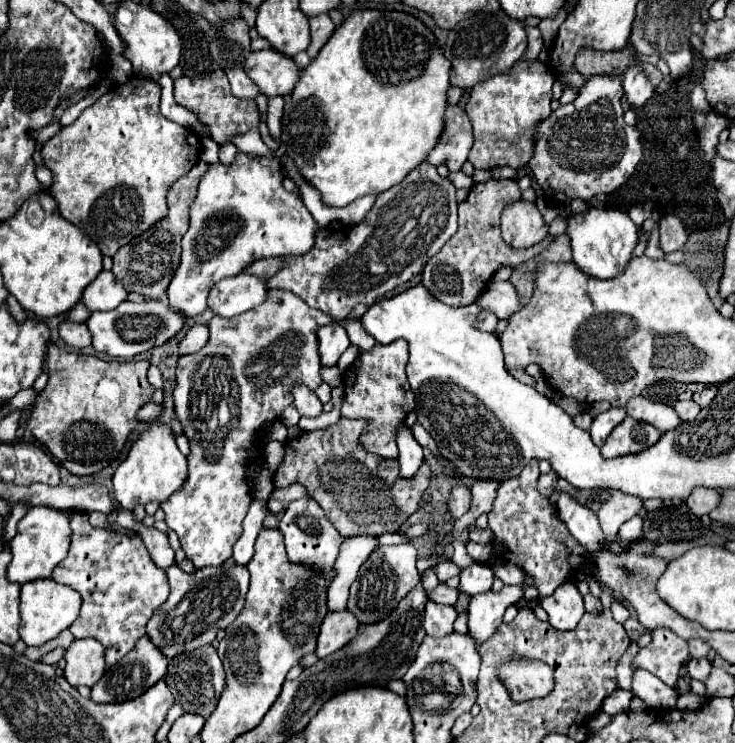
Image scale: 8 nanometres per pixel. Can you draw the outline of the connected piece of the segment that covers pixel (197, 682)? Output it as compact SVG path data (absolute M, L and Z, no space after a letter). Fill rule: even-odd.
M203 645L195 651L173 657L167 667L165 683L169 685L169 689L175 697L175 703L179 703L185 713L197 713L197 715L209 717L225 689L225 671L223 671L221 659L217 655L217 649L211 645Z

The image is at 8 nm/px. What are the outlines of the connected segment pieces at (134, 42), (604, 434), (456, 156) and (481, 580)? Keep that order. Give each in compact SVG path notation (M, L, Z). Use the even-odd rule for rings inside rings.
M123 1L123 3L119 3L119 7L115 11L113 25L125 45L123 57L127 57L133 65L133 71L143 75L145 79L151 79L157 83L161 73L169 73L179 63L181 39L179 39L177 31L165 17L151 11L149 7L143 7L133 1Z
M611 407L609 411L597 415L597 417L593 419L593 423L591 423L591 429L589 429L593 443L595 443L597 447L601 447L601 445L605 443L605 439L609 437L609 433L625 419L625 415L627 415L627 413L625 413L625 409L621 409L621 407Z
M449 103L445 109L445 127L437 145L429 151L427 161L435 167L443 163L449 171L459 171L473 147L471 131L473 129L467 113L459 105Z
M473 563L465 569L461 569L461 585L459 589L469 593L471 597L477 593L485 593L491 589L491 583L495 579L495 573L485 563Z

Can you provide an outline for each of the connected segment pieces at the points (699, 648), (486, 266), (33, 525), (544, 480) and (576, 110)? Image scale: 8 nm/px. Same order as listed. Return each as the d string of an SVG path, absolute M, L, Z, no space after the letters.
M689 639L687 645L689 645L691 657L707 657L707 653L709 653L709 649L711 649L711 647L709 647L705 641L701 641L701 639Z
M489 179L487 183L471 187L469 197L459 203L459 229L453 235L453 241L449 241L449 245L445 245L445 249L441 249L441 253L437 253L423 269L423 285L435 299L451 307L471 305L499 267L517 267L535 255L535 249L509 249L501 237L501 211L515 199L521 199L521 191L513 179Z
M31 507L17 525L15 541L11 539L11 563L7 567L7 581L11 583L29 583L35 579L51 577L51 571L67 557L69 553L69 513L53 507Z
M549 471L547 475L541 475L541 477L539 477L539 493L541 493L543 497L549 497L549 495L551 495L553 485L555 485L555 479L557 479L557 475L555 475L553 471Z
M593 75L579 89L579 95L573 103L561 105L559 109L551 111L551 115L545 121L541 121L541 125L537 125L537 137L533 137L535 147L533 157L529 159L529 167L549 201L563 203L565 197L579 197L585 201L597 193L611 193L617 187L621 187L635 171L637 163L643 157L643 147L639 143L639 131L623 121L621 97L621 75Z

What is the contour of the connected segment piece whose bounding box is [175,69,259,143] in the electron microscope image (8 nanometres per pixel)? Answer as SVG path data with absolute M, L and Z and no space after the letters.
M221 69L213 71L211 75L203 75L203 77L195 77L195 79L179 77L175 81L175 101L177 101L177 105L197 113L197 117L201 117L201 121L209 127L211 137L217 143L229 141L229 137L235 133L247 133L249 129L259 127L259 109L257 109L255 101L233 97L227 75Z

